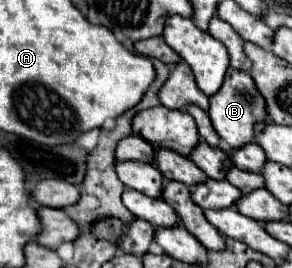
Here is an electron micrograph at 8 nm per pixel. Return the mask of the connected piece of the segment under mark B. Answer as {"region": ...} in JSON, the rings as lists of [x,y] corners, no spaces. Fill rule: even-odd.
{"region":[[[228,67],[228,73],[224,75],[224,85],[218,89],[218,93],[214,93],[210,97],[208,115],[210,115],[210,121],[216,129],[216,133],[222,137],[222,141],[226,145],[230,145],[232,149],[238,149],[254,139],[252,125],[256,121],[266,119],[266,103],[264,103],[262,95],[258,93],[258,89],[248,73]]]}

